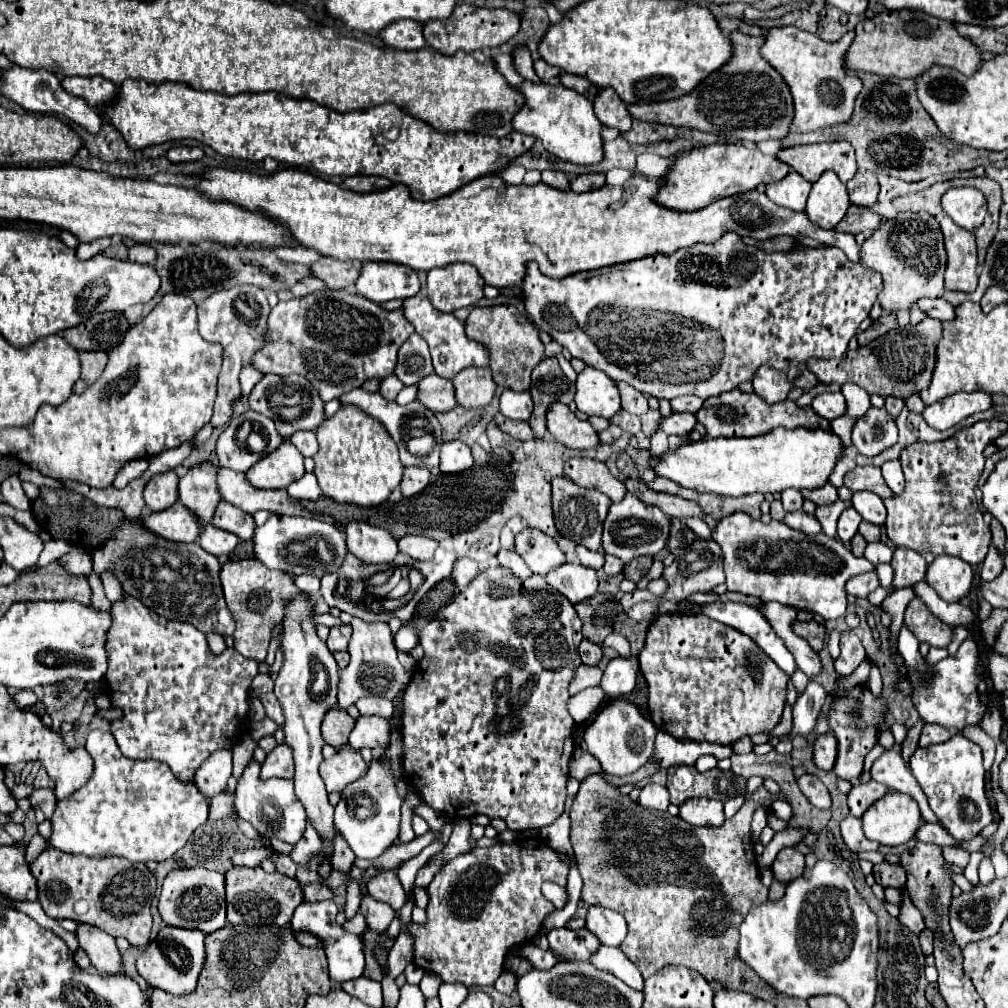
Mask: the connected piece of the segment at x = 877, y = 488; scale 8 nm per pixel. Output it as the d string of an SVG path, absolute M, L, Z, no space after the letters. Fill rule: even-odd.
M855 467L845 475L845 485L855 493L855 491L873 491L881 499L893 497L893 491L887 487L887 483L881 477L879 467Z

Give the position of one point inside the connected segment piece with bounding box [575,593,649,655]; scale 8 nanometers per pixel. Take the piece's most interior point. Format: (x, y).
(602, 614)

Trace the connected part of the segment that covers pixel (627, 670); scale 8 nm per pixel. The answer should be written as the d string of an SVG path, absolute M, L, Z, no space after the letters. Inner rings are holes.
M613 659L605 673L603 673L603 681L601 687L609 697L621 697L621 695L629 695L635 689L635 677L639 671L639 663L637 659Z

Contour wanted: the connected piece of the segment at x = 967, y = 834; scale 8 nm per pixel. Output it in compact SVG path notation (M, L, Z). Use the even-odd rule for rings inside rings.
M953 735L945 743L929 745L925 749L919 747L913 753L909 767L915 779L919 781L923 793L927 795L933 813L957 841L967 841L975 837L977 833L981 833L983 827L987 827L993 821L993 813L985 795L985 769L981 749L973 741L961 735ZM967 805L973 805L975 809L975 815L971 819L965 817Z

